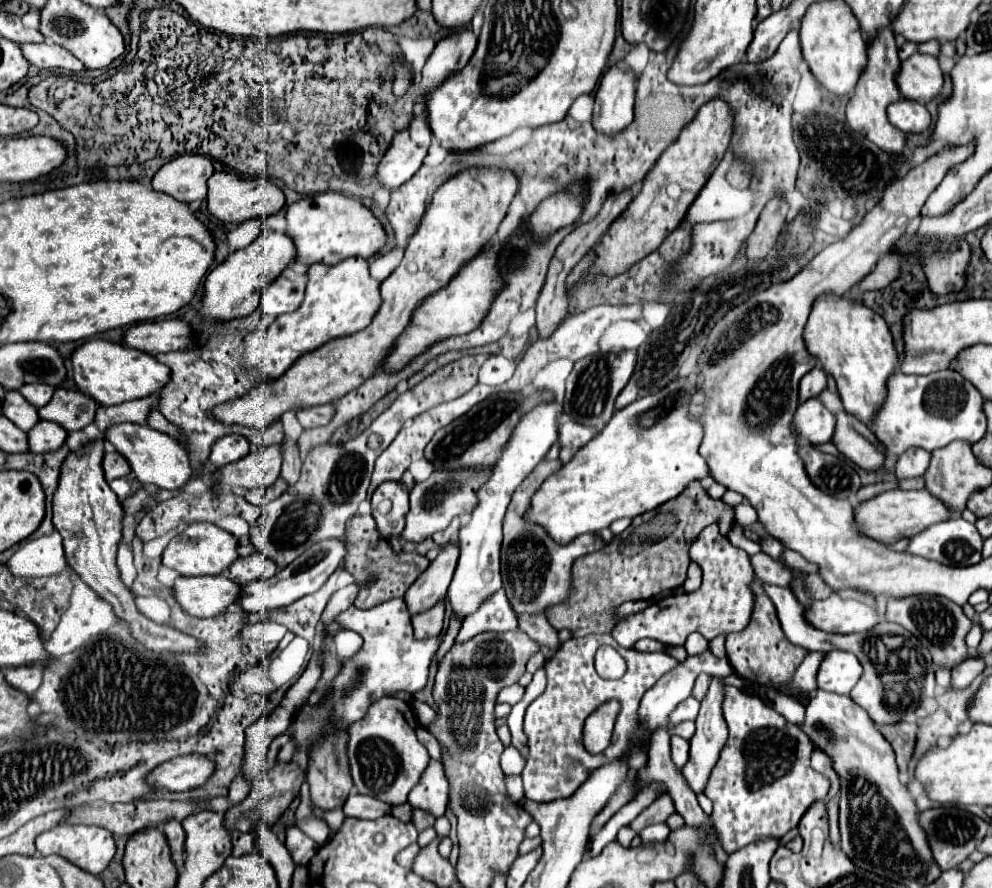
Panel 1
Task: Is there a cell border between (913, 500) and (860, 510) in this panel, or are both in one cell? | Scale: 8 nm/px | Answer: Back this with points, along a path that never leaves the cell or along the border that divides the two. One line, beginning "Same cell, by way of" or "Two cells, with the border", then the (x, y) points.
Same cell, by way of (887, 512)

